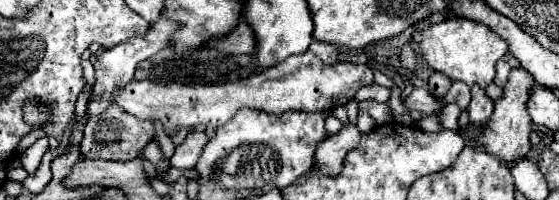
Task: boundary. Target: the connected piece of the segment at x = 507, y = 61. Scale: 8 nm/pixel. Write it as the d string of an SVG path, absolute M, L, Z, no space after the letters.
M506 53L506 55L502 57L502 61L498 61L498 65L496 65L496 77L494 77L494 83L498 83L500 87L504 87L506 81L508 81L510 71L516 69L516 67L520 67L518 59L512 57L510 53Z

